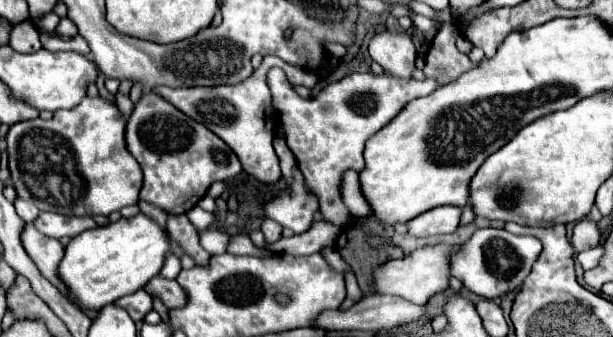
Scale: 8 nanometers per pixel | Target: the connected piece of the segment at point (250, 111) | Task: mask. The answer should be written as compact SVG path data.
M264 56L260 68L254 70L254 74L250 78L246 78L244 82L234 84L234 86L156 88L154 92L160 96L166 96L166 100L170 100L178 110L186 112L186 116L206 124L216 136L220 136L236 152L236 156L242 164L242 170L248 176L254 176L256 180L260 180L264 184L276 184L280 180L280 166L278 166L278 156L272 148L272 140L276 136L276 122L280 124L280 120L278 120L278 112L274 112L274 108L270 108L272 96L270 96L270 88L266 84L266 74L272 66L280 66L294 86L316 86L316 82L318 82L318 76L310 70L292 66L278 56Z

